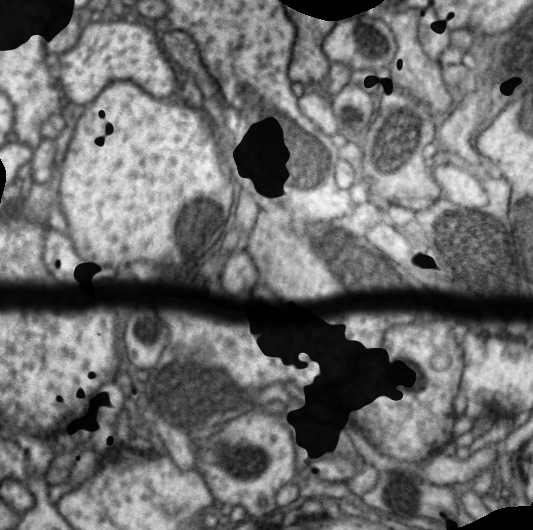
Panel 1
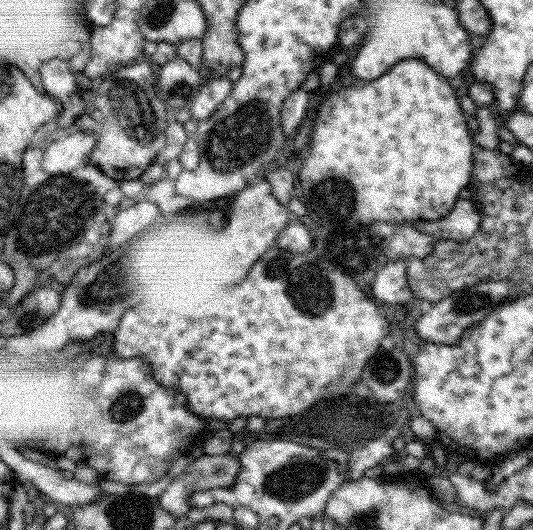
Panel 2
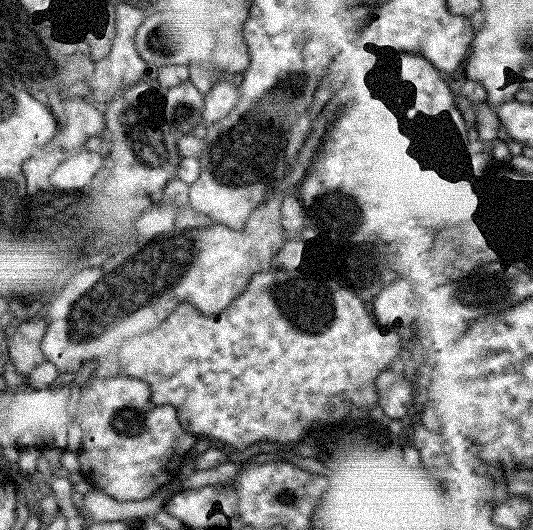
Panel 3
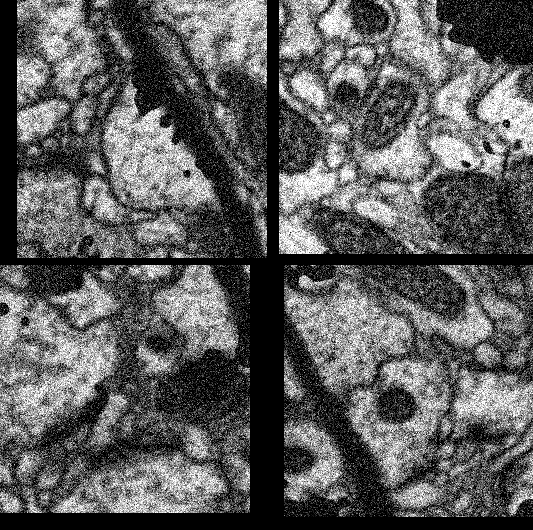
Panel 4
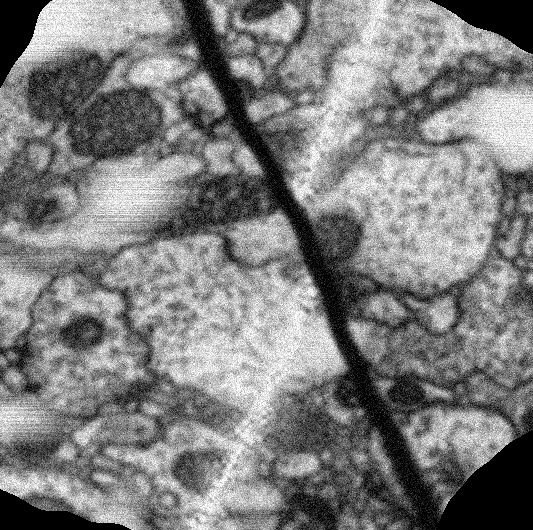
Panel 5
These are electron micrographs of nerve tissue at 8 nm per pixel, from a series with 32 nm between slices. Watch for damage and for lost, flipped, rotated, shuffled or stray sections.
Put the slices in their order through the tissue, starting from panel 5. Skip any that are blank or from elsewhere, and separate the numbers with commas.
5, 2, 1, 4, 3

